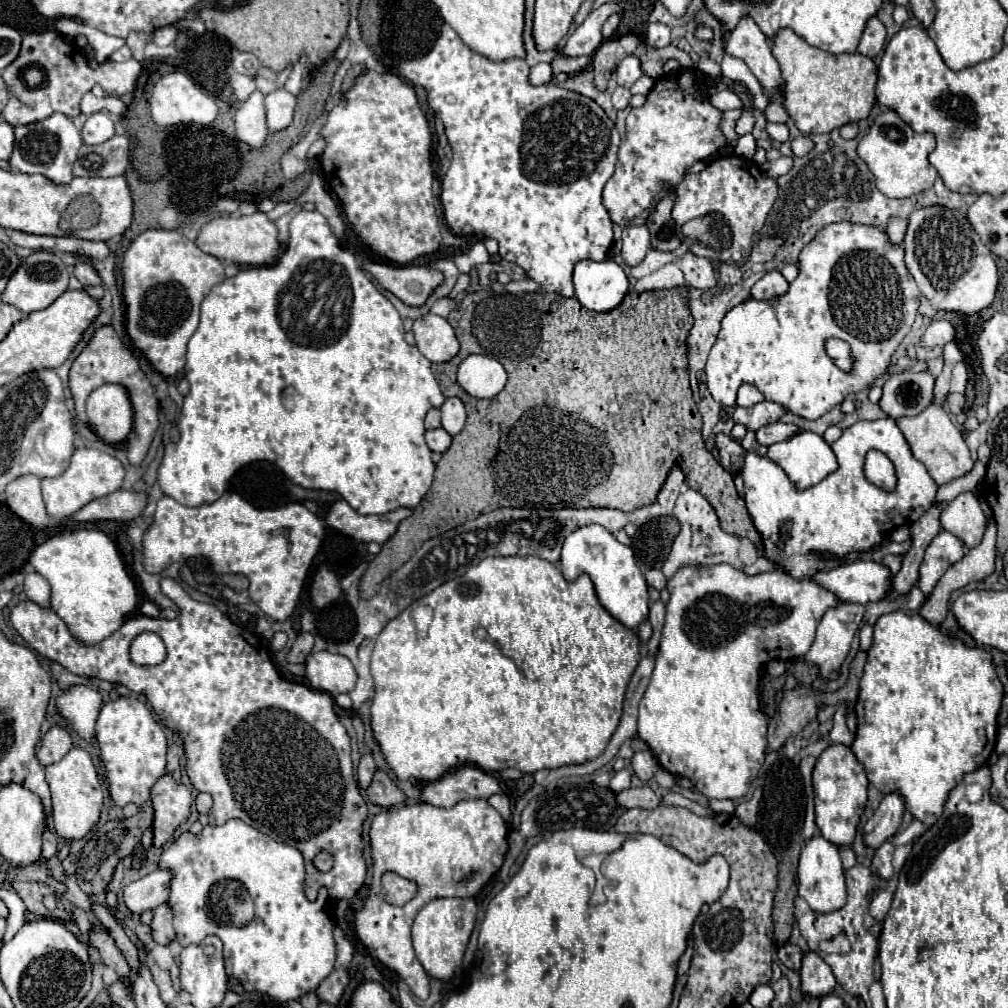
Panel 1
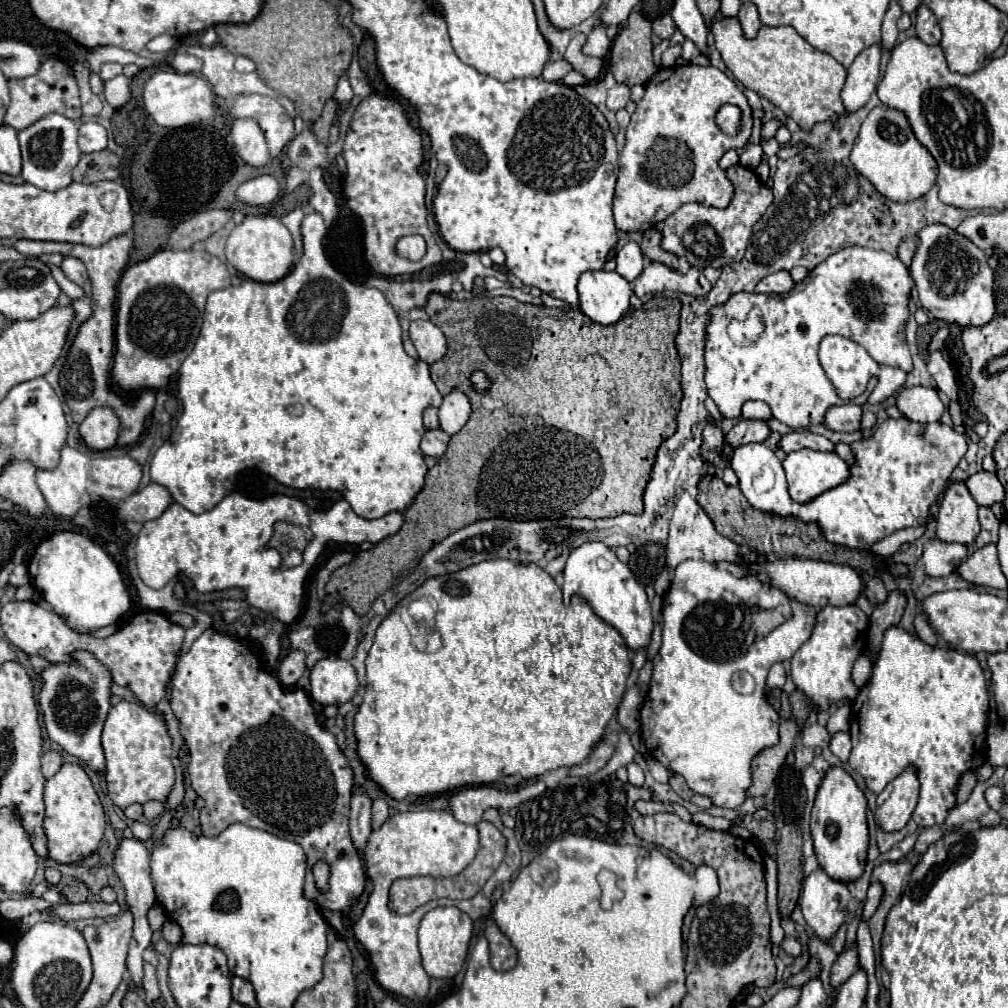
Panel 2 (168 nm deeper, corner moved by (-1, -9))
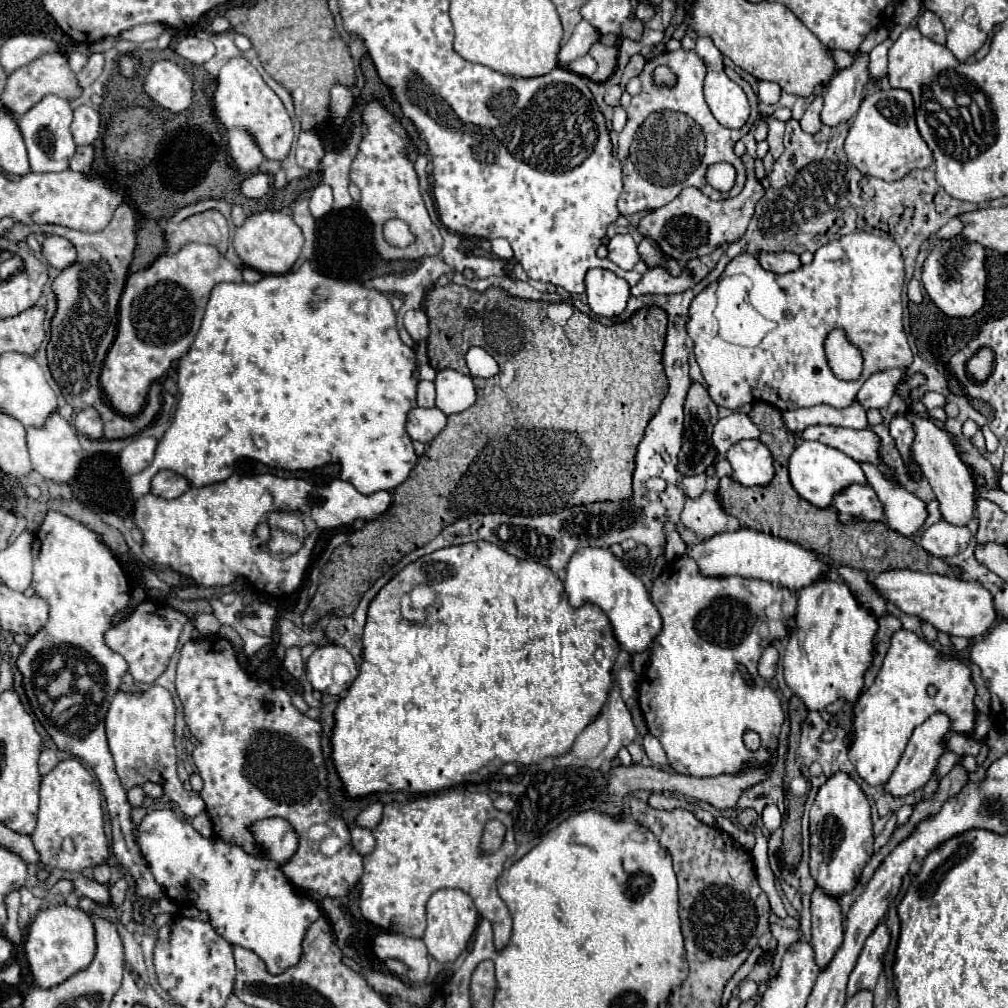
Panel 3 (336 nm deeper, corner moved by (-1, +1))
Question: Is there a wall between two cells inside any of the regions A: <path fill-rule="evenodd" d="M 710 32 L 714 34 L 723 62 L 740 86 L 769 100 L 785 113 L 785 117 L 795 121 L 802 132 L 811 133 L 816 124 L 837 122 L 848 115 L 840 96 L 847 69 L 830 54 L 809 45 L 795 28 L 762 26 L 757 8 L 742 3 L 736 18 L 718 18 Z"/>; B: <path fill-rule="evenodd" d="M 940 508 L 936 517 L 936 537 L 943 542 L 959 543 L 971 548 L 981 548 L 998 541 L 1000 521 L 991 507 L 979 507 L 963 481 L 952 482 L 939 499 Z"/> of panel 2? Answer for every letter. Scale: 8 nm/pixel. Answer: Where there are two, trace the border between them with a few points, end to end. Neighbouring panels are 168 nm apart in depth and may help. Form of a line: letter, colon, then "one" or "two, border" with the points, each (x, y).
A: two, border (736, 17), (742, 35), (747, 39), (752, 39), (761, 25)
B: two, border (979, 507), (977, 509), (977, 516), (980, 529), (972, 545), (973, 547)

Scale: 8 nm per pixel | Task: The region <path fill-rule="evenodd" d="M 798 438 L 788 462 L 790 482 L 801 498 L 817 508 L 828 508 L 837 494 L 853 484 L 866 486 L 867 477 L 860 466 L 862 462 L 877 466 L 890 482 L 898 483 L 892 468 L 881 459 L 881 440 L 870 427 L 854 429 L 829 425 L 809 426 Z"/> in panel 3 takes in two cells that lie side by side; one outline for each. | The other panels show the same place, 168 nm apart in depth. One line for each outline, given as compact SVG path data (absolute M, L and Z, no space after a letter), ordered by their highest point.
M817 425L809 426L800 433L799 439L817 441L831 446L855 460L855 462L870 462L885 475L890 482L898 483L896 474L890 466L881 459L881 440L870 427L862 429L839 426Z
M803 439L797 440L796 448L790 456L788 474L797 494L817 508L831 506L835 496L844 492L849 486L853 486L853 484L866 486L867 483L867 477L861 469L860 463L831 446Z

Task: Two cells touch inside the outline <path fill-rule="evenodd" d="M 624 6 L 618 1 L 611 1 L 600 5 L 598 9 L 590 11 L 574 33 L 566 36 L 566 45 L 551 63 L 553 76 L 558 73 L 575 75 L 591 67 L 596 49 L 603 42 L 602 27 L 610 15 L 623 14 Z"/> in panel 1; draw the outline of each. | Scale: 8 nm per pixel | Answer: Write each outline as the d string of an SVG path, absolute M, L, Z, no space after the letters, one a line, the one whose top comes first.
M611 1L600 5L598 9L590 11L574 33L566 36L566 45L560 50L563 55L570 57L587 56L593 58L596 49L603 42L602 27L610 15L623 14L624 6L618 1Z
M558 53L551 63L554 77L562 72L567 75L575 75L585 70L588 66L591 67L591 57L582 55L573 58L561 53Z

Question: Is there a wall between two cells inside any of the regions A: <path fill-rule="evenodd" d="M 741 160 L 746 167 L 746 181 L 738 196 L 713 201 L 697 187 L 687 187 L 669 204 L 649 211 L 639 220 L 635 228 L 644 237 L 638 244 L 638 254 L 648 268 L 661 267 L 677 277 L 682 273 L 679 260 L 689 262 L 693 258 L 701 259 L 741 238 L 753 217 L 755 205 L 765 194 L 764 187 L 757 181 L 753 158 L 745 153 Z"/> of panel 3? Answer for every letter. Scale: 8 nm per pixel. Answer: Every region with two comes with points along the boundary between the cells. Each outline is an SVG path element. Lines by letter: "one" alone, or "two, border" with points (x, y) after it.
A: two, border (644, 237), (650, 237), (666, 255), (678, 260)

